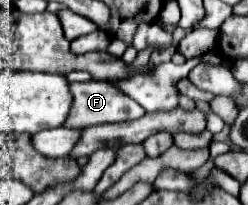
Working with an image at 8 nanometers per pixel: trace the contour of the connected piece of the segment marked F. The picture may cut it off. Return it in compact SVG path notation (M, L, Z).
M86 81L86 83L70 83L70 91L74 95L72 115L64 123L70 129L98 125L98 123L120 123L134 121L144 115L144 109L118 91L108 81Z

